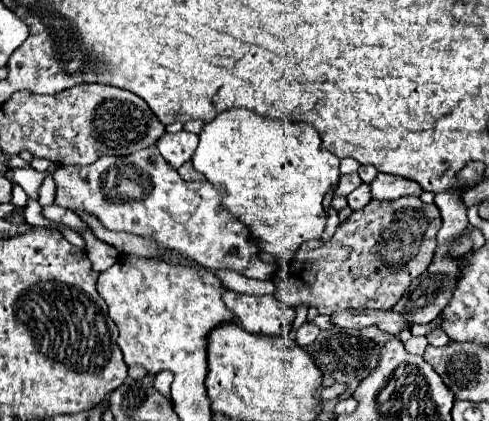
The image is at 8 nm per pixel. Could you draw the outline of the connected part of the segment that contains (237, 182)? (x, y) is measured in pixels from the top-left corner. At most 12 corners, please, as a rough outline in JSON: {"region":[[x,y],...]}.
{"region":[[245,108],[191,158],[263,252],[325,230],[339,158],[309,124]]}

